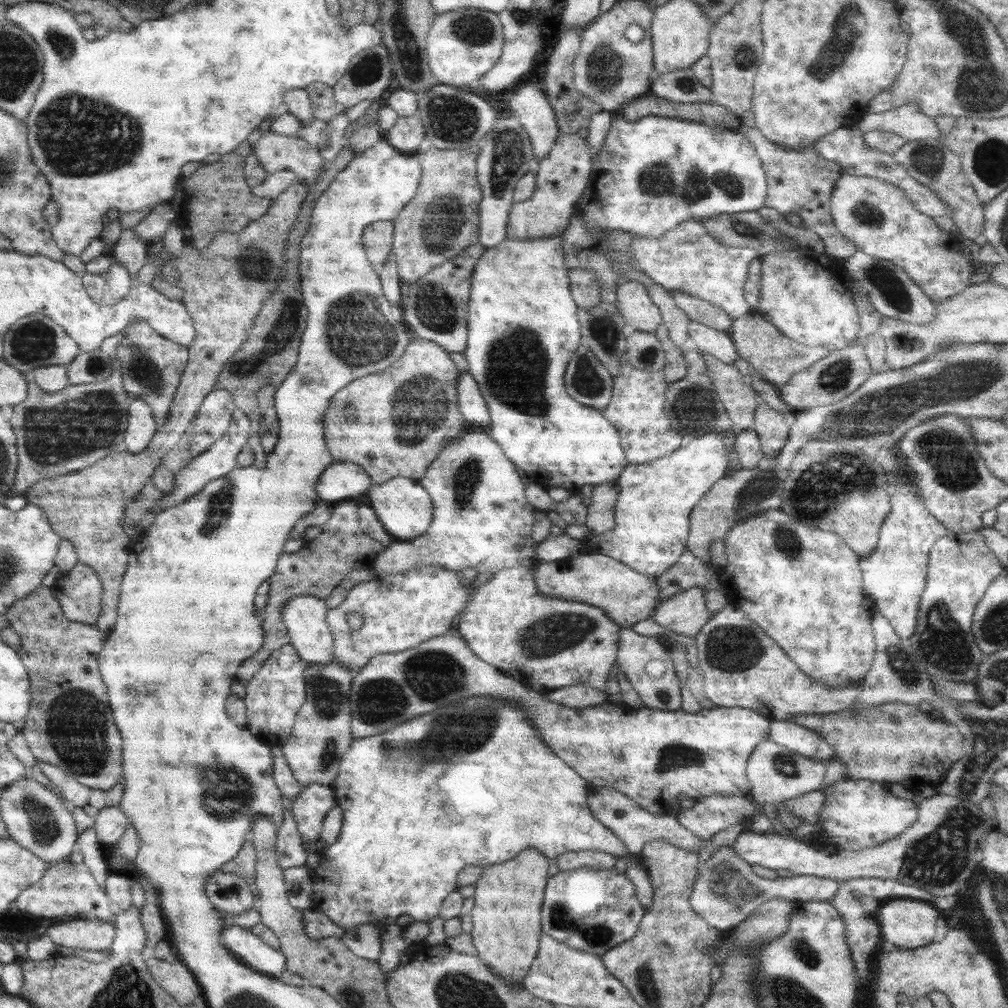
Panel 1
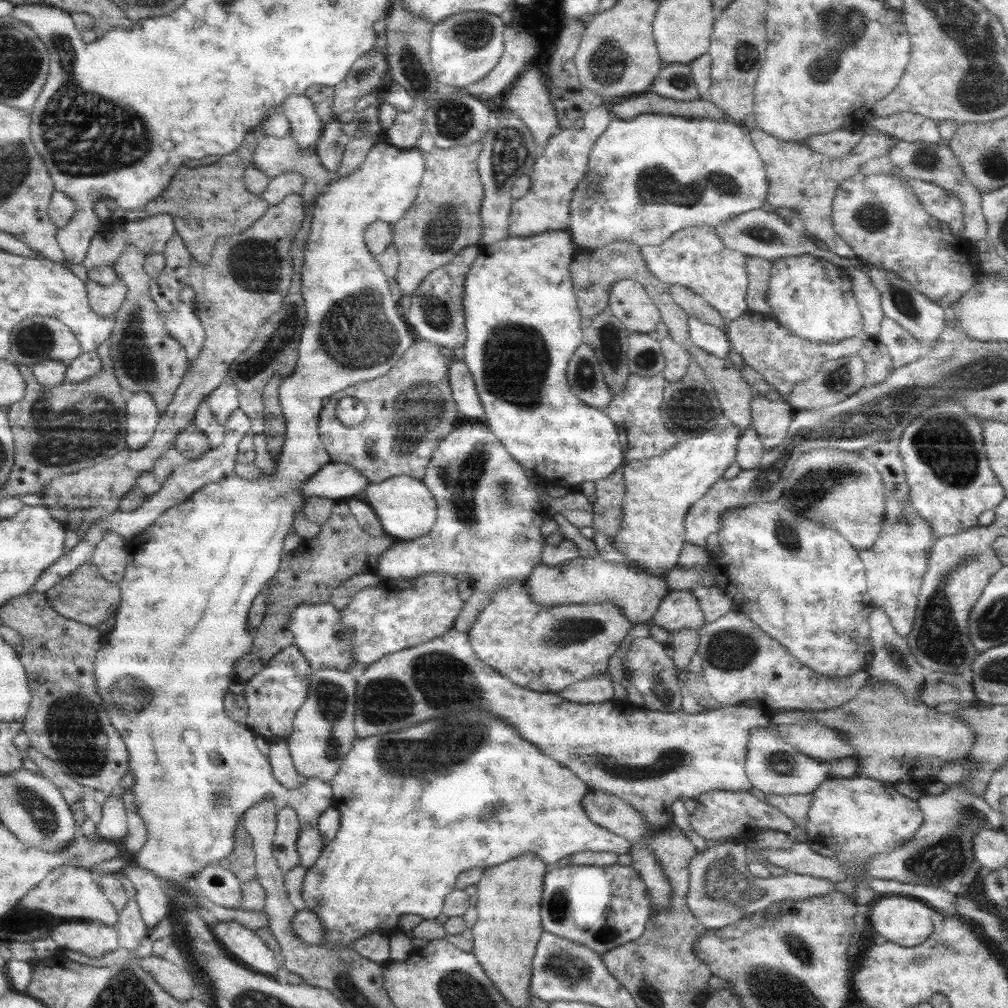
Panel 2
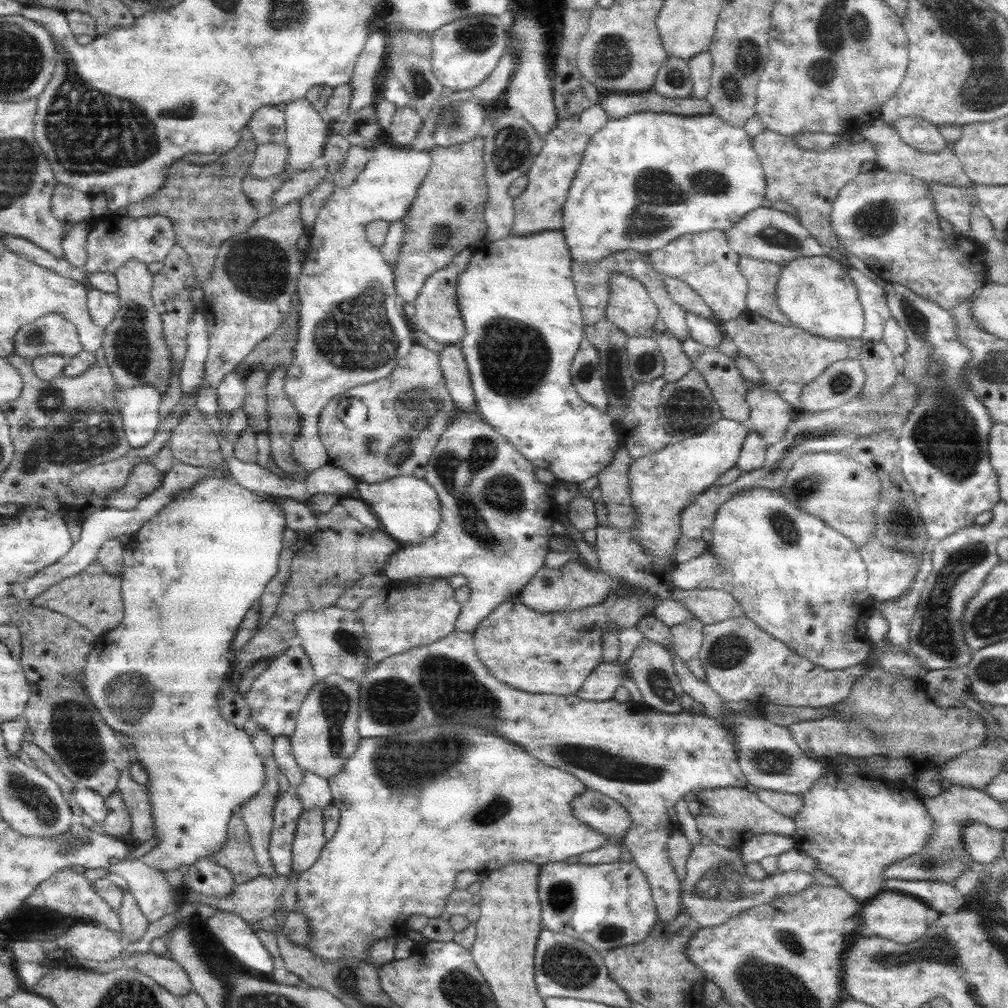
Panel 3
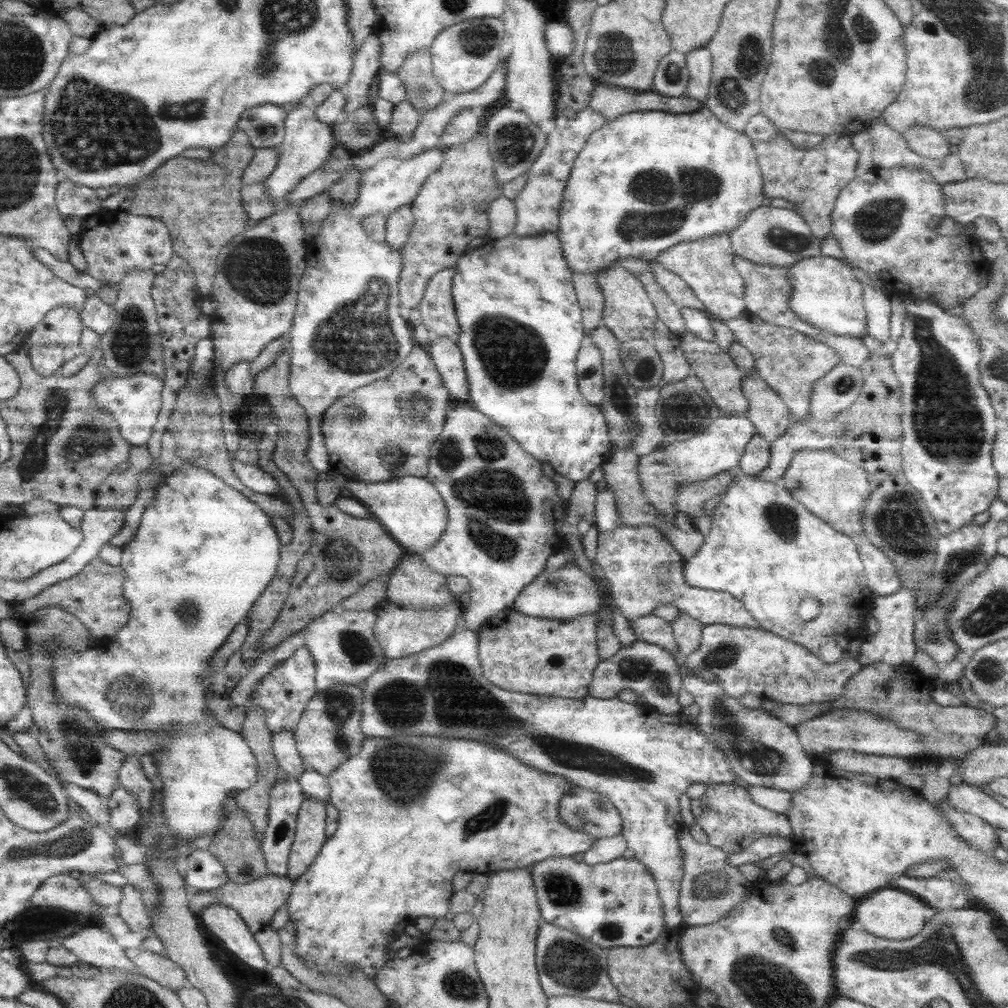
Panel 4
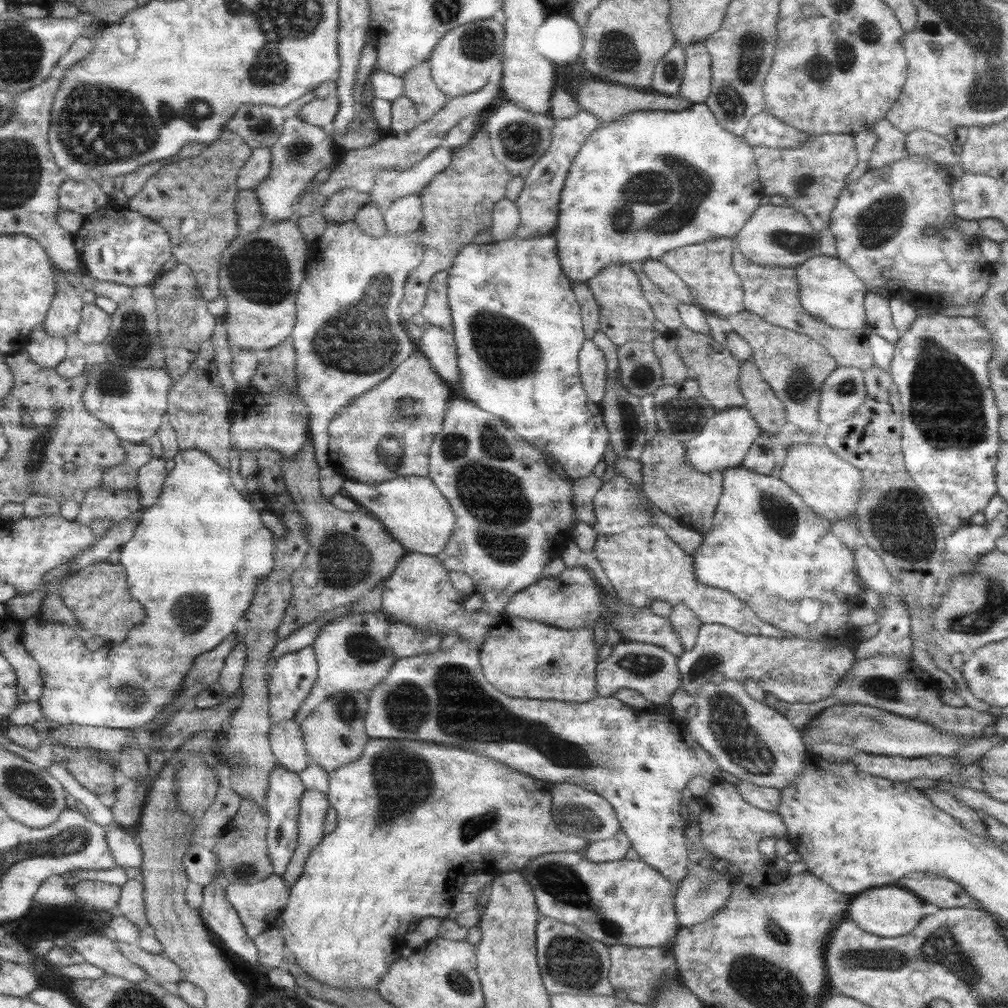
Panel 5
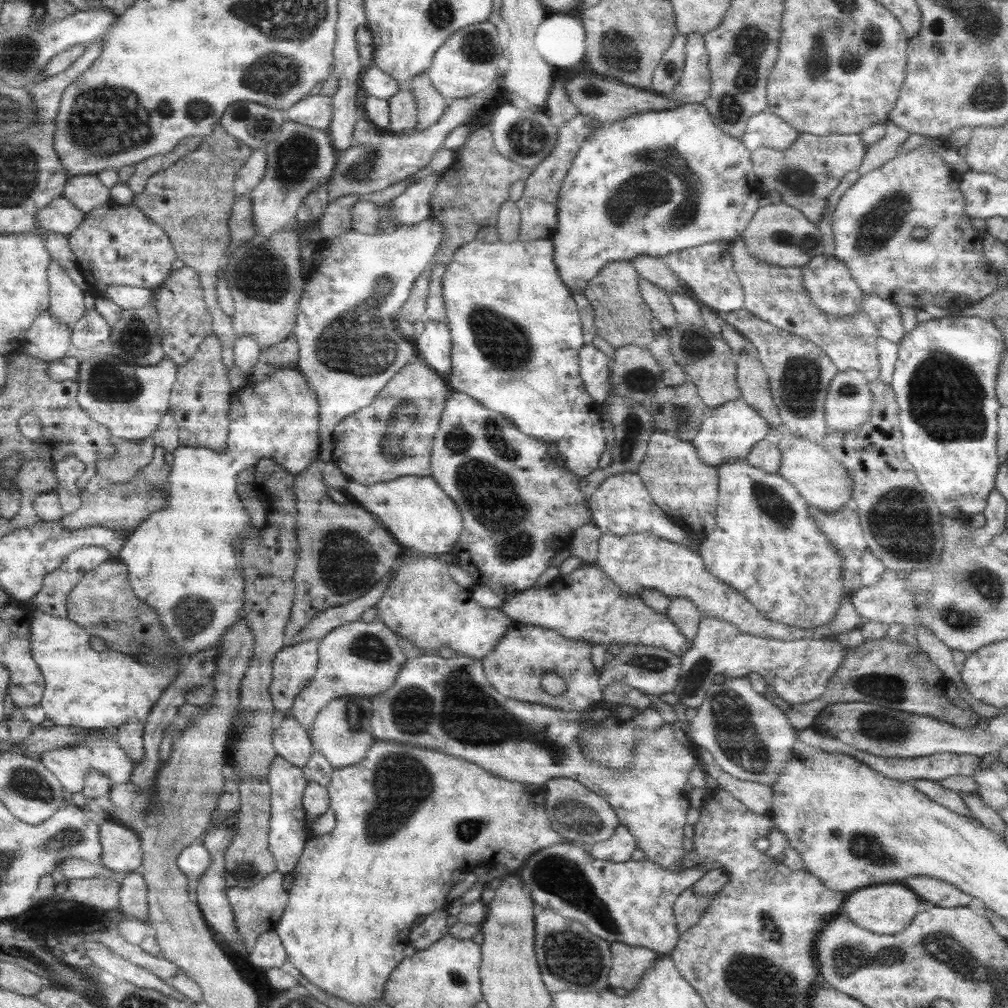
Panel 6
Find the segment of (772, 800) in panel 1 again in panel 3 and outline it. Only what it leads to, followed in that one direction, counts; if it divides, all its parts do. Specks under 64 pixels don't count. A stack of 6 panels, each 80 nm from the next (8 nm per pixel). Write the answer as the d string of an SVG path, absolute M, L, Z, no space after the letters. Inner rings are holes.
M740 715L735 720L733 734L737 761L751 789L802 794L814 788L814 784L822 780L828 770L827 758L821 760L806 756L792 738L788 727L770 722L766 717Z

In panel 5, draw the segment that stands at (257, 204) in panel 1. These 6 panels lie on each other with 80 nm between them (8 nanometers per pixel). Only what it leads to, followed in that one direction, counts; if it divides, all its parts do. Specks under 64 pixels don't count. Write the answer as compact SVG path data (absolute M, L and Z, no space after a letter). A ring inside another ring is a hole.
M224 129L199 155L168 161L159 168L138 194L129 197L125 207L161 224L170 237L174 258L195 272L199 289L207 301L220 295L220 259L223 250L240 235L235 207L240 190L236 178L252 149L241 136Z

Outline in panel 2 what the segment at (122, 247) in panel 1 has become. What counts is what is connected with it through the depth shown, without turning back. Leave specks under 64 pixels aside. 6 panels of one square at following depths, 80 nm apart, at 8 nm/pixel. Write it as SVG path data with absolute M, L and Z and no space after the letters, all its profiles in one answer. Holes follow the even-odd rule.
M129 244L125 246L113 268L117 278L125 282L127 293L124 302L115 313L115 325L109 337L110 362L113 374L119 380L126 393L149 392L160 414L171 403L176 389L187 372L187 354L185 348L169 335L165 324L155 307L149 293L150 277L144 271L142 252Z

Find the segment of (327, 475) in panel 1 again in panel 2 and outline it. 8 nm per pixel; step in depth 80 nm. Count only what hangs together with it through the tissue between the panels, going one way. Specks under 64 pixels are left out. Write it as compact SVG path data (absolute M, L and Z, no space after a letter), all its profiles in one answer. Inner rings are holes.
M329 463L306 480L302 486L302 495L330 498L335 502L346 501L364 492L369 483L354 466Z

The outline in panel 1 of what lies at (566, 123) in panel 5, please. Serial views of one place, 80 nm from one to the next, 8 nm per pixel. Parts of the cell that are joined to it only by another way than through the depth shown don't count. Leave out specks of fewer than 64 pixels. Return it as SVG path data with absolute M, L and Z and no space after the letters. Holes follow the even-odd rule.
M609 112L594 113L589 120L588 136L559 134L549 153L539 160L535 173L536 188L532 198L527 201L513 202L506 225L506 239L538 239L563 236L569 223L569 217L575 212L575 206L584 192L592 174L590 146L599 148L611 128L614 116Z

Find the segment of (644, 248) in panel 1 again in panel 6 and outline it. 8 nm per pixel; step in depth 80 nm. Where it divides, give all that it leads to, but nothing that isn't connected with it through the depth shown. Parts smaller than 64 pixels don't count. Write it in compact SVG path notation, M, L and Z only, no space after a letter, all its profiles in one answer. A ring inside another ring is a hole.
M732 241L709 242L702 246L671 252L663 260L700 306L707 306L717 313L734 312L745 308L745 294L733 269L731 246Z

